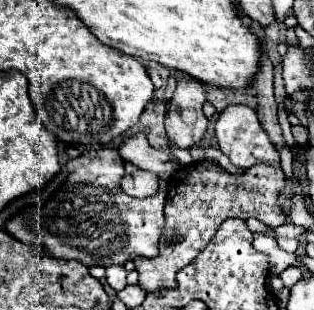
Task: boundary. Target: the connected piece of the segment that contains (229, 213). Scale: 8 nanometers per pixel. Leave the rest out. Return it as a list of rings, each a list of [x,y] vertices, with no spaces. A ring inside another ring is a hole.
[[[190,163],[178,169],[170,177],[168,199],[166,199],[166,229],[164,237],[160,237],[160,253],[152,259],[134,261],[136,271],[140,275],[140,287],[146,293],[158,293],[162,289],[176,287],[178,269],[186,267],[190,261],[198,257],[198,253],[212,241],[222,221],[228,217],[256,217],[262,223],[276,227],[284,223],[284,215],[276,205],[278,193],[284,189],[284,173],[282,167],[274,167],[268,163],[258,163],[242,175],[232,175],[216,163]]]

